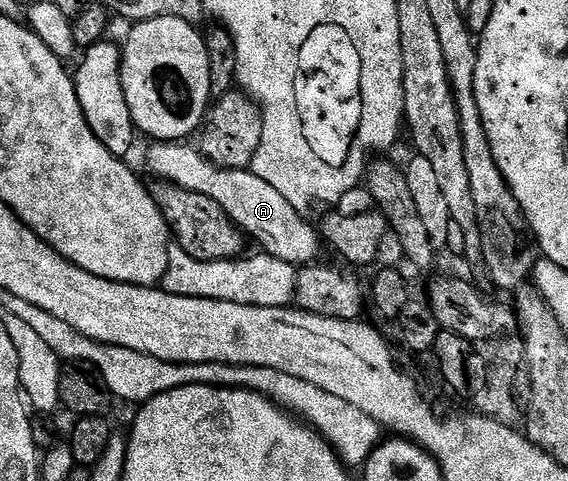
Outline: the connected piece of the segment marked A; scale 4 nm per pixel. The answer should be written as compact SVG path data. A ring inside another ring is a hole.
M153 141L151 145L147 147L148 155L146 156L146 166L147 166L147 173L152 173L151 176L153 179L159 180L161 182L172 182L175 184L175 186L181 186L182 188L186 188L190 192L198 192L202 196L210 196L214 199L215 202L217 202L220 207L223 208L223 210L226 212L226 216L230 219L231 222L235 223L236 227L239 228L239 230L244 231L245 235L249 239L252 238L254 241L257 242L259 249L263 251L263 253L269 254L270 257L276 257L278 260L286 261L290 265L294 266L295 268L303 268L309 264L315 263L317 261L316 258L320 254L320 246L322 250L322 238L319 233L315 229L312 230L310 227L308 227L308 222L303 213L301 211L296 210L293 208L291 204L286 200L284 196L279 195L278 191L272 187L270 184L266 184L266 180L262 180L262 176L258 176L257 174L252 173L251 169L245 168L242 170L226 170L219 167L214 167L211 162L208 161L207 158L204 157L203 154L200 153L199 149L195 145L192 146L184 146L188 144L181 144L180 142L158 142Z

